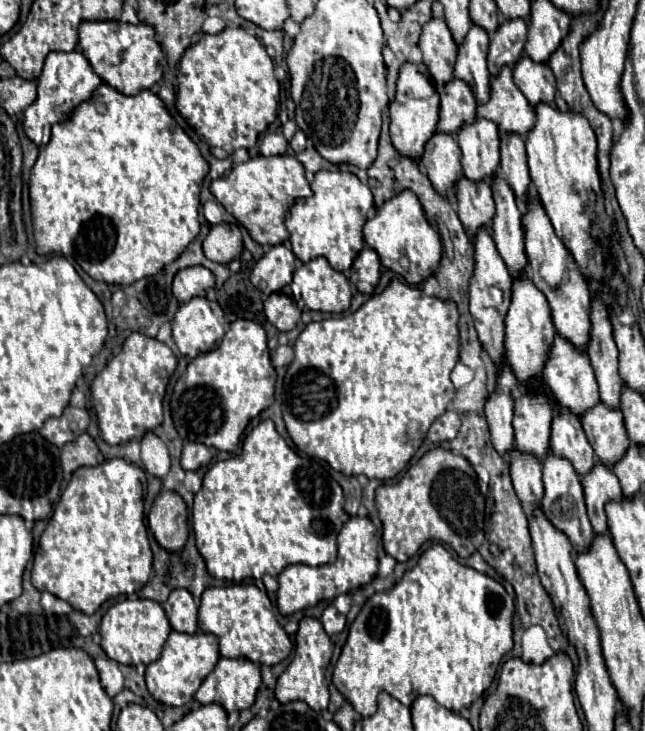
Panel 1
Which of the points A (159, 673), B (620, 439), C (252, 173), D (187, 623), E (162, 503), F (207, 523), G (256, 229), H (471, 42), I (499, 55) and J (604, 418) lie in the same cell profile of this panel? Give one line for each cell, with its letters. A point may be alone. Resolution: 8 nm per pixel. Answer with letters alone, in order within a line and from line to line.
A
B J
C G
D
E
F
H
I

